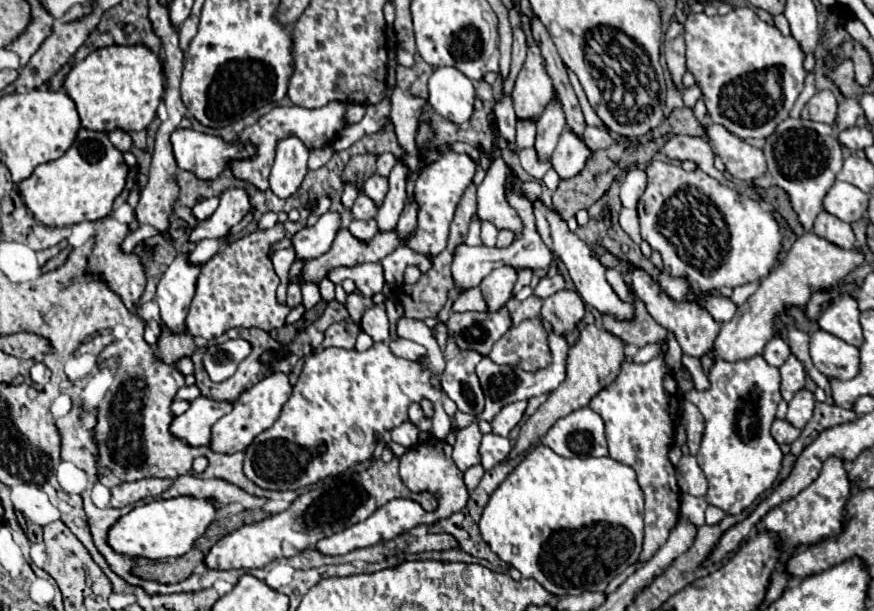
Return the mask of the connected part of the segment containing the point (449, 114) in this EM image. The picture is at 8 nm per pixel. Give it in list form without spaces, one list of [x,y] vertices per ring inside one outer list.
[[[436,68],[430,82],[430,106],[446,120],[462,124],[474,112],[474,86],[472,80],[466,78],[456,68]]]

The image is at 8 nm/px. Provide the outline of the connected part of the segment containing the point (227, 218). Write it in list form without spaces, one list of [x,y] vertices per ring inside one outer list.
[[[230,188],[222,194],[220,206],[214,216],[206,222],[200,222],[196,228],[190,230],[190,242],[200,242],[206,238],[224,238],[228,230],[238,224],[250,210],[248,194],[240,188]]]

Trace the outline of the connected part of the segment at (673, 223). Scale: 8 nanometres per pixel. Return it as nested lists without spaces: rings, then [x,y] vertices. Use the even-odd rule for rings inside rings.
[[[654,160],[648,168],[646,168],[646,174],[648,174],[648,186],[646,186],[646,192],[642,194],[640,202],[638,202],[638,216],[640,216],[640,232],[642,232],[642,240],[646,240],[650,244],[652,250],[658,250],[662,254],[662,260],[664,260],[664,270],[674,276],[674,278],[684,278],[692,290],[698,290],[698,292],[712,292],[712,290],[720,290],[722,286],[728,286],[728,288],[736,288],[736,286],[742,286],[742,284],[748,284],[748,282],[756,282],[764,276],[768,276],[770,268],[776,264],[776,256],[782,248],[782,234],[780,234],[780,228],[772,216],[772,212],[764,210],[758,202],[742,196],[742,194],[736,194],[732,192],[730,188],[726,186],[720,186],[714,178],[710,178],[706,172],[702,172],[700,168],[696,168],[694,172],[686,172],[682,170],[680,166],[674,166],[674,164],[668,164],[668,162],[658,162]]]

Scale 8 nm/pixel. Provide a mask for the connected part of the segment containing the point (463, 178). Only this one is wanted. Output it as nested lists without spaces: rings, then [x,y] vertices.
[[[436,146],[440,152],[440,158],[436,162],[430,162],[420,168],[420,174],[416,178],[414,196],[418,204],[418,222],[412,238],[406,242],[414,252],[420,252],[424,256],[436,256],[446,248],[448,242],[448,230],[456,211],[456,204],[462,198],[464,190],[474,178],[476,164],[468,154],[458,154],[450,150],[450,146]]]

